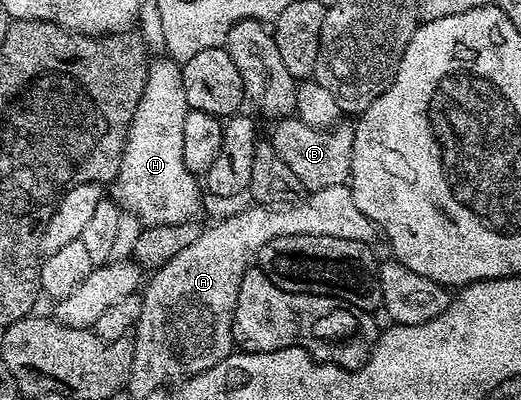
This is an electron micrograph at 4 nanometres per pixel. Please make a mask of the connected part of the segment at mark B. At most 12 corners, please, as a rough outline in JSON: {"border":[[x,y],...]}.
{"border":[[296,116],[269,142],[303,191],[350,176],[353,125],[317,130]]}

